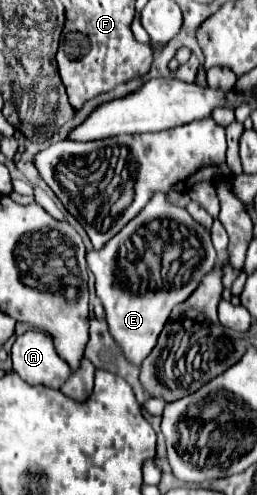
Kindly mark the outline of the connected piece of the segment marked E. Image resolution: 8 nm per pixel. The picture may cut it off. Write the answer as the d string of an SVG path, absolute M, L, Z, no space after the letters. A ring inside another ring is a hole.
M155 193L155 195L151 197L151 201L147 203L147 207L145 207L131 223L127 223L125 229L119 231L119 235L115 235L115 237L111 239L111 243L107 243L101 251L95 251L95 249L93 249L93 251L87 251L87 265L89 265L89 269L91 269L93 275L95 275L95 289L97 289L97 297L101 299L101 303L103 303L103 307L105 307L109 331L111 331L111 335L115 337L115 341L121 345L125 357L127 357L131 363L141 365L141 361L151 353L151 349L155 347L157 337L159 337L159 333L161 333L161 329L163 329L163 325L165 325L171 309L173 309L177 303L183 303L183 301L197 289L199 281L203 279L203 275L207 275L207 273L213 269L215 261L217 261L217 255L215 255L213 245L211 245L211 235L209 235L209 231L207 231L203 225L199 225L185 209L169 203L169 199L167 199L165 193ZM161 215L171 215L175 223L183 223L185 227L195 227L197 239L199 239L199 243L201 243L201 247L203 247L203 253L205 253L205 255L199 257L197 271L191 273L189 281L185 281L183 285L179 285L178 287L170 285L167 289L158 289L155 291L139 290L136 293L131 293L129 289L120 288L120 282L117 281L117 273L119 273L119 266L117 264L119 247L121 247L127 239L131 239L131 235L133 235L141 225L153 221L155 217L161 219Z

